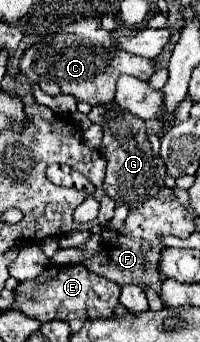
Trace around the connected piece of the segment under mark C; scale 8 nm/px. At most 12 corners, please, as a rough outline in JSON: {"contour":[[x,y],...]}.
{"contour":[[101,18],[35,44],[19,70],[95,106],[121,74],[149,80],[155,60],[111,44]]}

